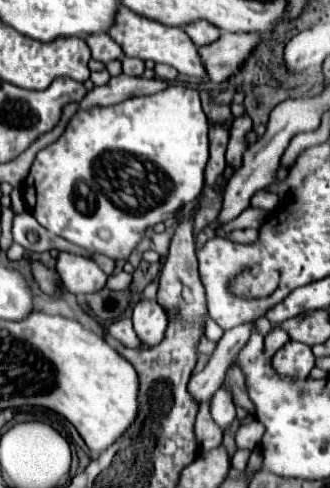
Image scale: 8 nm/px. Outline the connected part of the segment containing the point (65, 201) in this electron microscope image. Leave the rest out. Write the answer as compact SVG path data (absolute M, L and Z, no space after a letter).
M169 85L167 89L155 93L155 95L149 95L149 97L131 97L119 105L111 105L111 107L93 107L91 111L79 111L75 117L71 117L71 121L67 123L63 135L47 145L45 149L41 149L33 161L33 167L23 183L23 199L27 203L27 209L29 213L51 233L75 243L75 245L81 245L89 251L95 251L95 253L103 253L111 259L127 259L131 255L131 251L139 245L139 241L143 239L143 233L157 225L157 223L163 223L167 221L179 207L195 201L201 191L203 191L203 171L205 171L205 165L209 161L209 139L207 139L207 133L209 133L209 119L205 117L203 113L203 107L201 107L201 101L199 101L199 93L195 89L185 89L183 85Z

